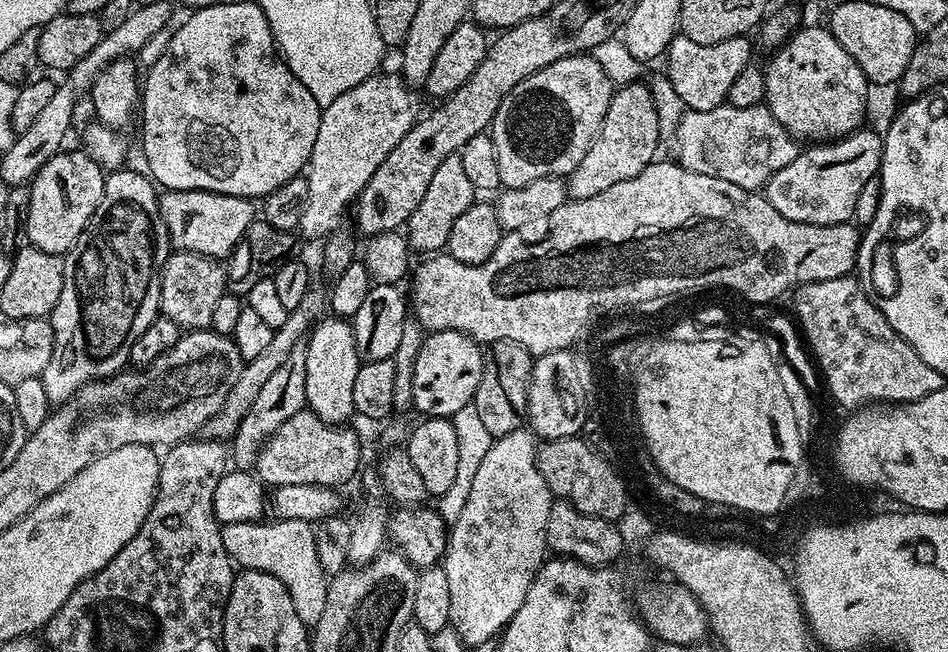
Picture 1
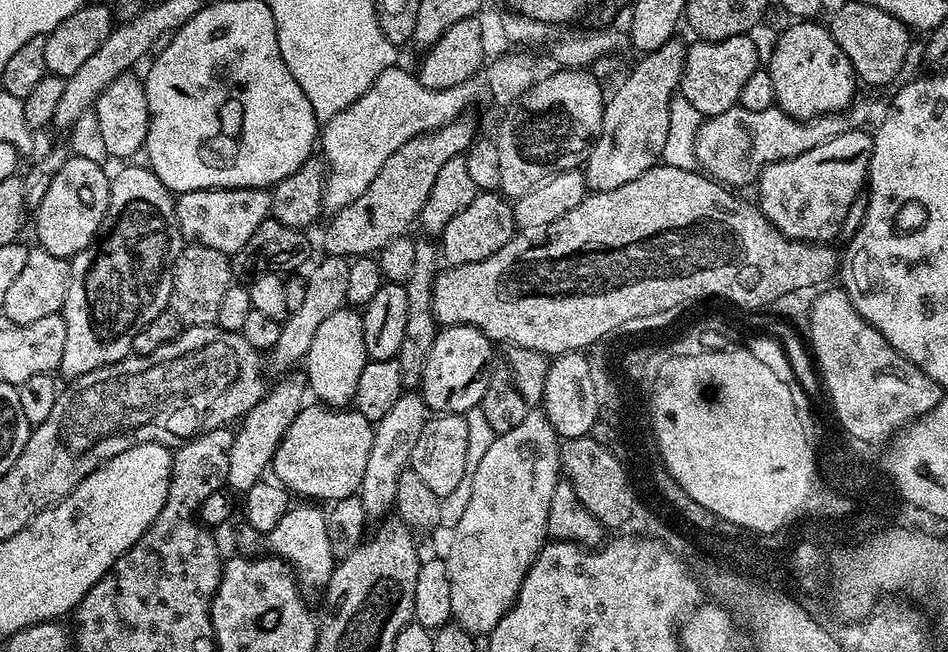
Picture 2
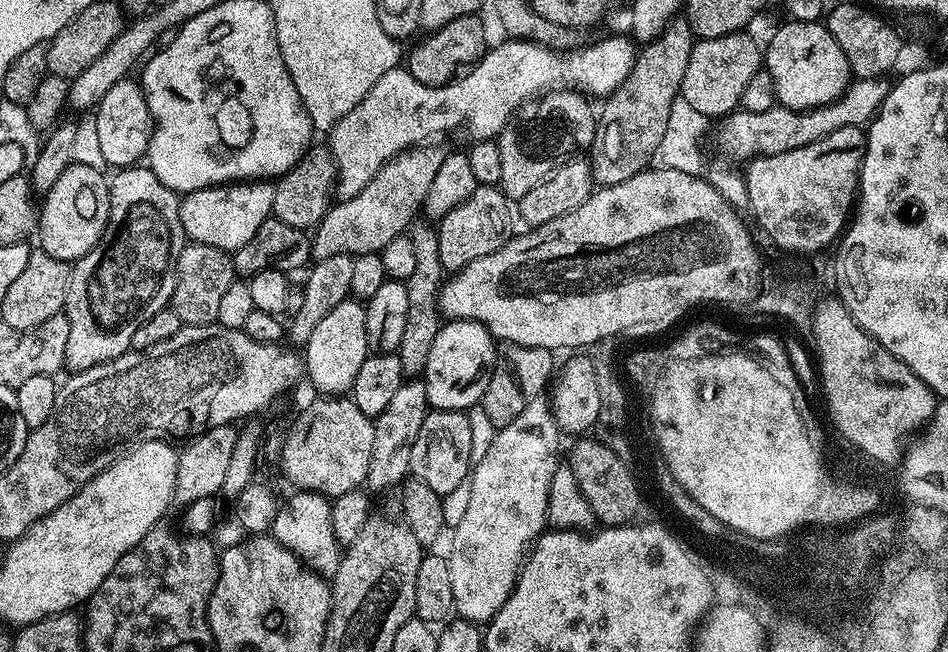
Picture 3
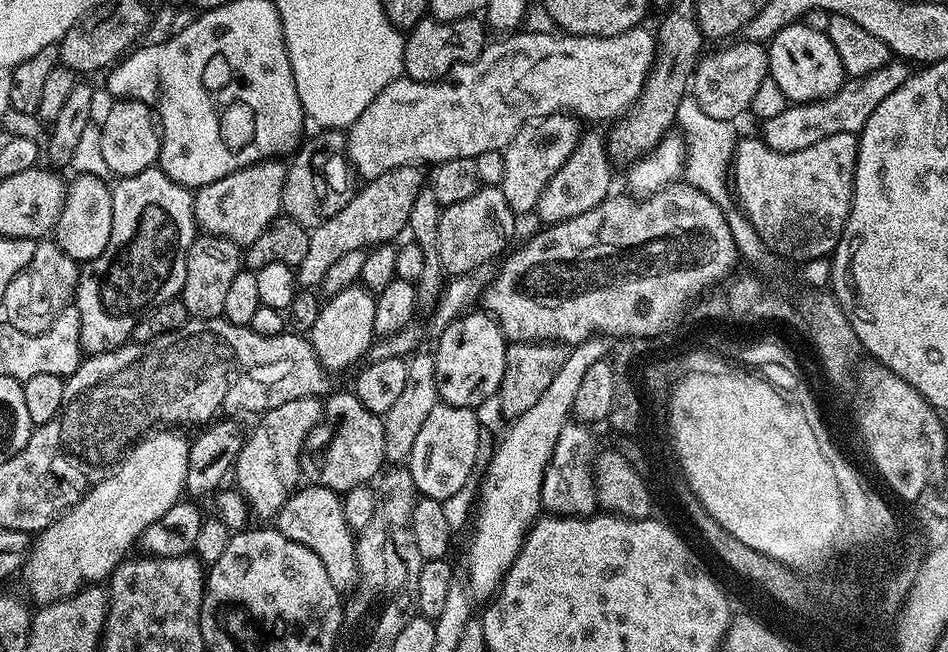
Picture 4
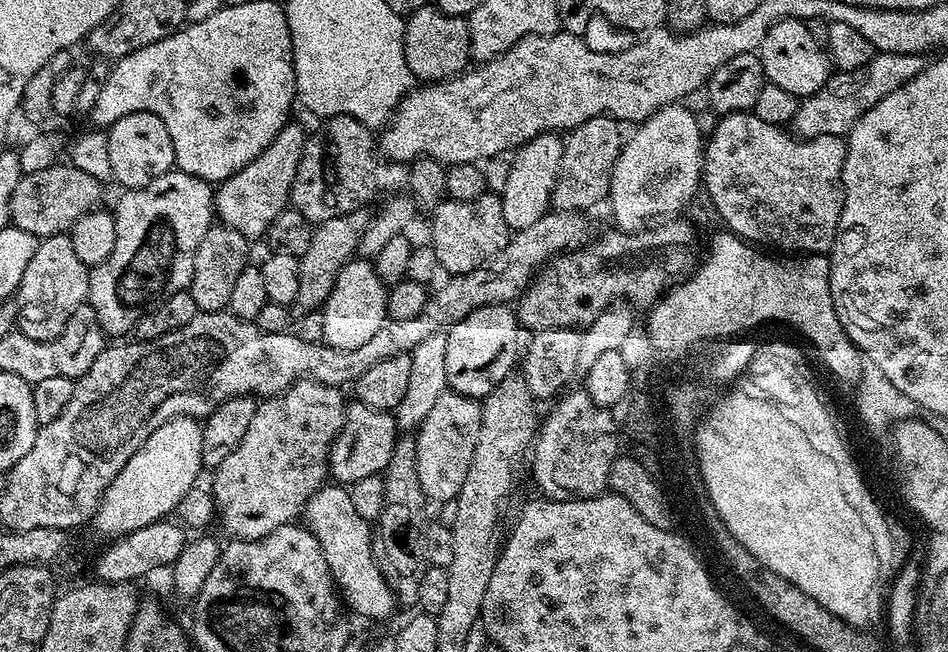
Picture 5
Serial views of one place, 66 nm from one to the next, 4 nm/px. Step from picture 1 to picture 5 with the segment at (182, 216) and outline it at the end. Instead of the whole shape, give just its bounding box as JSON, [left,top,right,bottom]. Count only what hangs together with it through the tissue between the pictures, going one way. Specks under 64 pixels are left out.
[216,122,306,238]

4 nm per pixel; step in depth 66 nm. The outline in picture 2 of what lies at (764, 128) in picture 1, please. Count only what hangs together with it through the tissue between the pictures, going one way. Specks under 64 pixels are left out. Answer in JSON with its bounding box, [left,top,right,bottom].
[695,102,868,186]

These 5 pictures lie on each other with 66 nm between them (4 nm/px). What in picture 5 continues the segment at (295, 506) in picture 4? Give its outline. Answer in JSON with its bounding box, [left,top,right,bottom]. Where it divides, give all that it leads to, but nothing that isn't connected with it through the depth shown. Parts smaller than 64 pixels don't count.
[302,482,398,620]

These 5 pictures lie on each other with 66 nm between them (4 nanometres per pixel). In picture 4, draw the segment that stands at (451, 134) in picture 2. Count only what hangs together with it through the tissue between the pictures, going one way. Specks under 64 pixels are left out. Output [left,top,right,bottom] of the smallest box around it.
[295,164,426,290]

